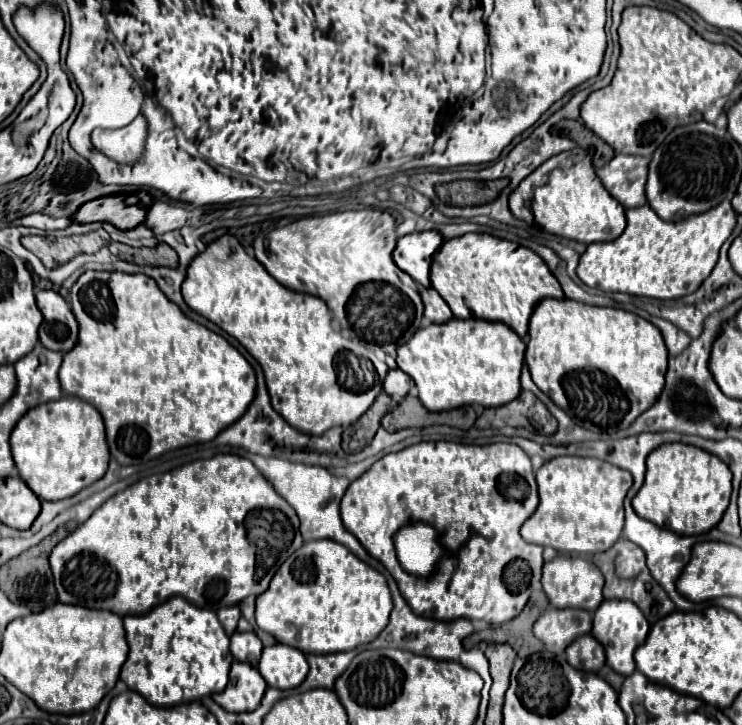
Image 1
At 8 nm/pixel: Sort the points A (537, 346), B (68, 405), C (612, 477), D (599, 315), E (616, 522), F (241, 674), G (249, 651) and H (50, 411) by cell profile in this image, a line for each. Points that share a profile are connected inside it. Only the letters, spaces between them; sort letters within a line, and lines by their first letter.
A D
B H
C E
F
G

